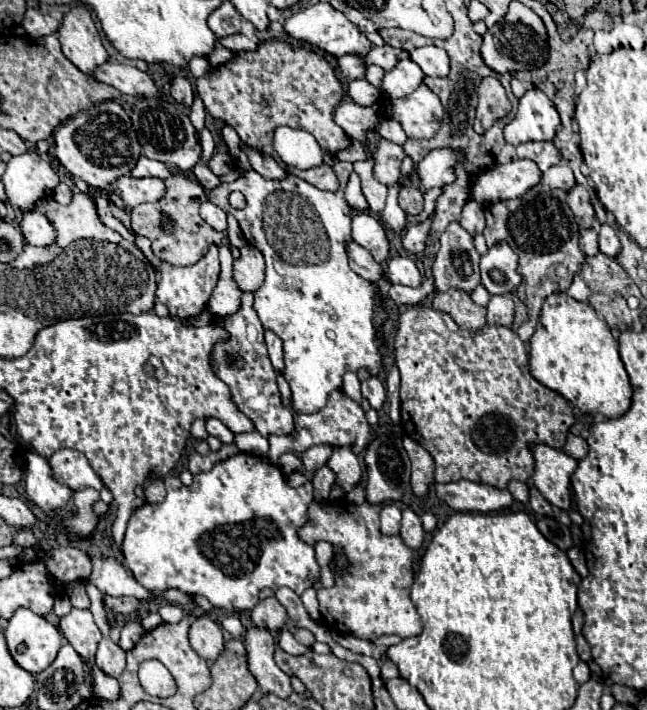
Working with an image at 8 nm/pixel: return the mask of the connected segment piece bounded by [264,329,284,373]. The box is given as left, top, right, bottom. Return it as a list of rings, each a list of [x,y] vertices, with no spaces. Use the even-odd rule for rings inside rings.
[[[266,329],[264,337],[266,337],[270,361],[272,361],[272,365],[276,367],[276,371],[282,373],[282,369],[284,369],[284,361],[282,361],[282,355],[284,355],[284,351],[282,351],[282,341],[280,341],[280,337],[278,337],[274,331],[270,331],[270,329]]]

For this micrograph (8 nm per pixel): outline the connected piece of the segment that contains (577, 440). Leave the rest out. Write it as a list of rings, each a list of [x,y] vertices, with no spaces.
[[[568,435],[566,445],[564,445],[564,453],[568,453],[568,455],[574,457],[574,459],[586,457],[586,453],[588,453],[588,443],[586,443],[586,439],[580,437],[580,435]]]

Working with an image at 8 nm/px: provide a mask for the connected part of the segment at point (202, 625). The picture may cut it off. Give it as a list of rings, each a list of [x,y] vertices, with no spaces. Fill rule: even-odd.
[[[198,617],[190,627],[190,645],[206,661],[216,661],[224,649],[224,633],[218,623]]]

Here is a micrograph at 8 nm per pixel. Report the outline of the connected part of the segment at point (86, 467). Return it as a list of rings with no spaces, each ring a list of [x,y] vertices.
[[[60,449],[48,459],[48,465],[52,467],[54,479],[68,485],[72,491],[80,491],[86,487],[100,491],[104,487],[102,479],[94,473],[88,459],[80,451]]]

